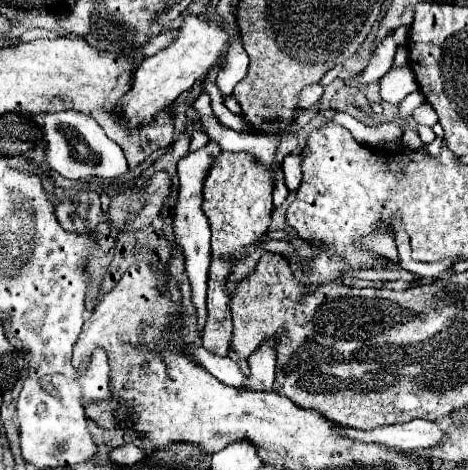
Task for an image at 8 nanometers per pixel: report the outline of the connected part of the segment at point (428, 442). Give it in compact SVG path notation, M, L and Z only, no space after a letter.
M412 420L406 424L396 426L382 426L376 430L356 430L356 428L344 428L344 434L352 440L360 442L378 442L388 448L396 450L416 450L416 448L432 448L440 446L448 440L446 432L430 420Z

